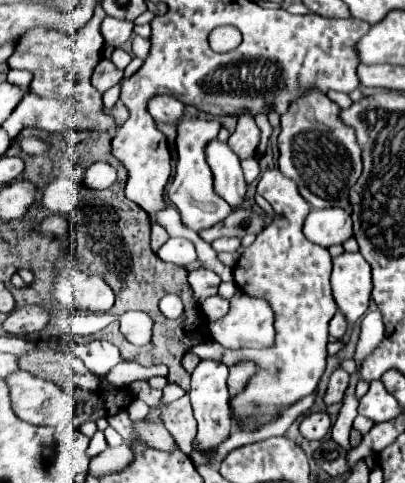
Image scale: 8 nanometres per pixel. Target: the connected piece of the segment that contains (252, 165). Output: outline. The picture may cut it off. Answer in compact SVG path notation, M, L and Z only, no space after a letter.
M248 158L248 160L242 160L242 170L244 170L244 176L246 176L246 182L250 184L258 174L260 174L260 166L258 166L258 160L256 158Z

